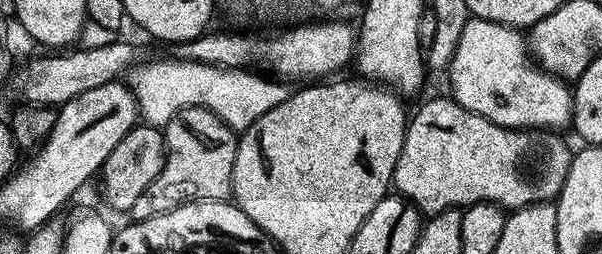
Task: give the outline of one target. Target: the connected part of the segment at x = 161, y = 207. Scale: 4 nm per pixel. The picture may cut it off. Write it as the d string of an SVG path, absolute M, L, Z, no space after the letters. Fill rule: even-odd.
M188 107L179 111L164 128L166 162L160 175L136 203L132 203L130 221L164 215L186 201L225 201L231 196L232 167L236 163L238 137L233 129L210 110Z

